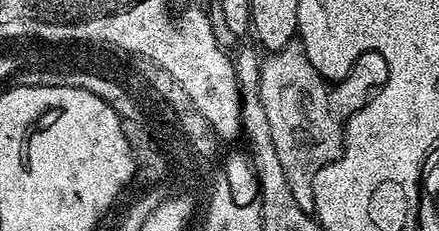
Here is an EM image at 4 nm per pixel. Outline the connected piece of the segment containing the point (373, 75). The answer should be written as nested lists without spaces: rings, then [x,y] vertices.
[[[293,39],[289,45],[282,47],[277,53],[268,53],[260,63],[260,102],[266,111],[266,120],[270,123],[270,139],[274,141],[274,151],[282,162],[282,171],[286,171],[286,179],[290,183],[290,191],[294,191],[294,199],[298,199],[298,207],[302,211],[314,214],[314,195],[312,184],[314,175],[323,165],[337,161],[344,150],[344,127],[348,120],[364,105],[367,105],[374,91],[378,91],[388,82],[388,64],[378,51],[364,52],[352,65],[346,77],[333,83],[322,76],[310,63],[304,46]]]

